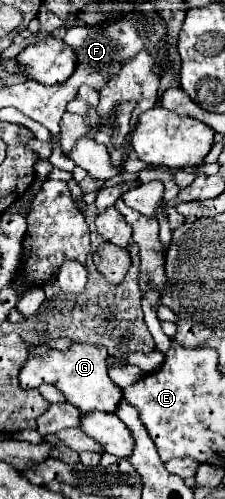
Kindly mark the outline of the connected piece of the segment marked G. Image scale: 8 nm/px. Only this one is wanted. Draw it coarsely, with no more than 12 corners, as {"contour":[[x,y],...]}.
{"contour":[[36,346],[22,388],[54,384],[84,412],[116,412],[102,346]]}

